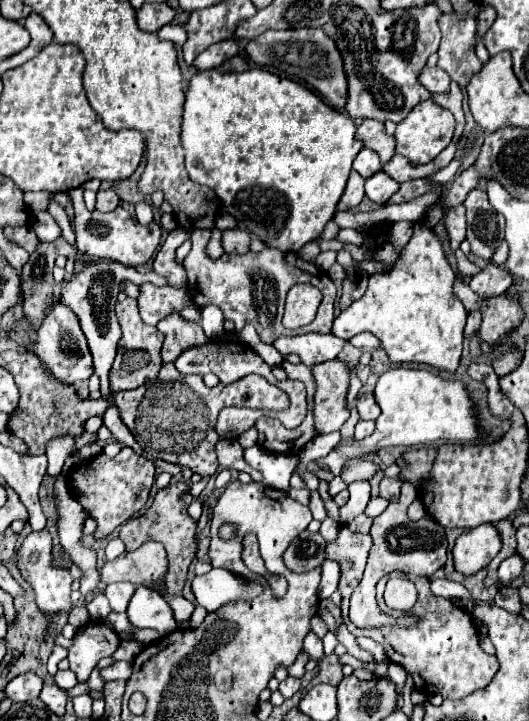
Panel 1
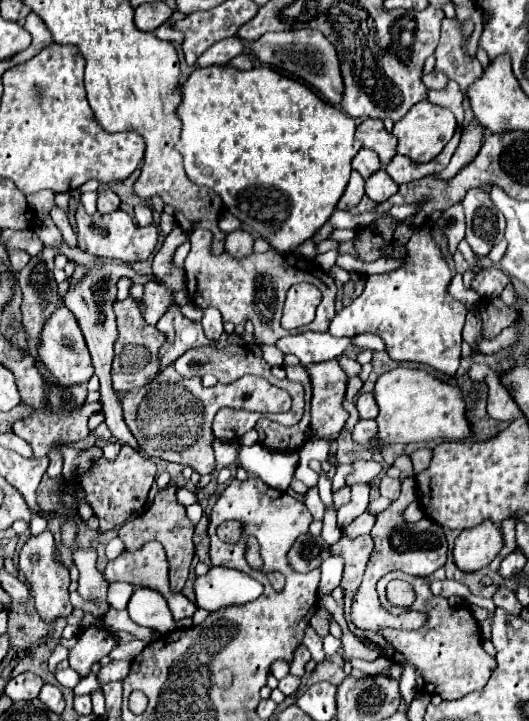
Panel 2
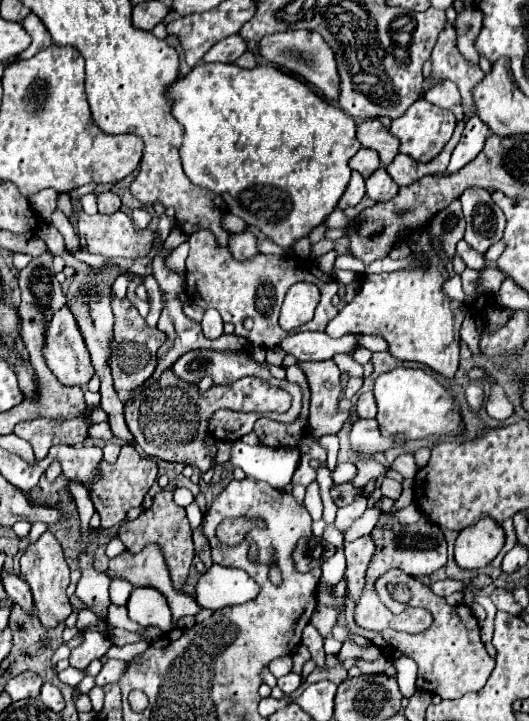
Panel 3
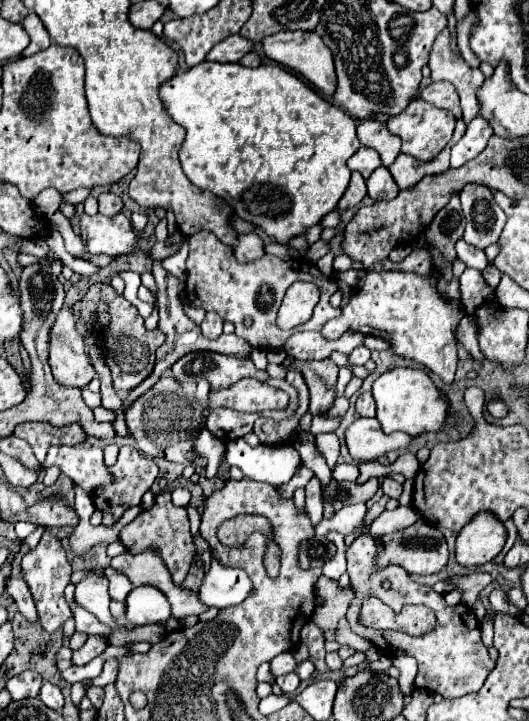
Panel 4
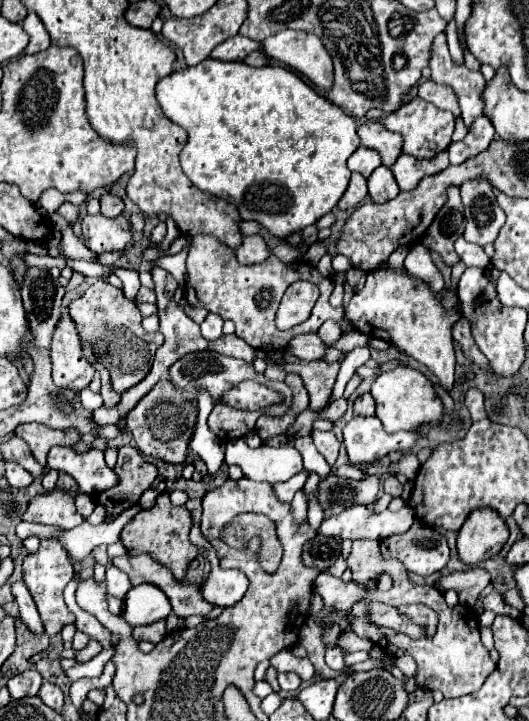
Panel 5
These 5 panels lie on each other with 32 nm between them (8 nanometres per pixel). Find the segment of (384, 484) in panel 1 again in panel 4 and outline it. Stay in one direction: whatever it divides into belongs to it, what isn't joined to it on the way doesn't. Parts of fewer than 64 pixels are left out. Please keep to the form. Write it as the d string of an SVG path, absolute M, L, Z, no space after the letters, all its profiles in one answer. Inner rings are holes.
M384 478L382 480L382 492L388 496L388 498L400 498L400 492L402 492L402 484L398 484L396 480L392 480L392 478Z

